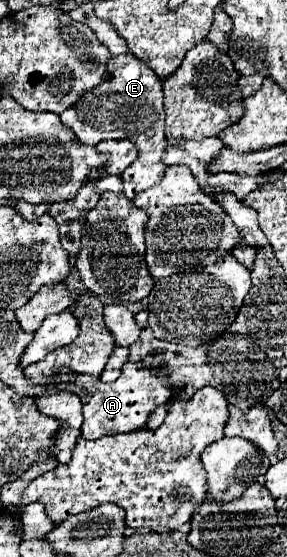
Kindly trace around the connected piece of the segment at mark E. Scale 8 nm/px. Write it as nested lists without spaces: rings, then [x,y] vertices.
[[[132,53],[108,59],[106,69],[110,75],[114,75],[114,83],[100,83],[98,87],[86,91],[80,101],[76,101],[60,115],[60,119],[76,133],[76,137],[84,145],[92,145],[94,141],[102,139],[130,139],[136,143],[136,165],[130,165],[122,175],[122,193],[128,199],[134,199],[134,195],[138,195],[140,191],[156,185],[156,181],[160,181],[160,175],[166,169],[166,165],[162,163],[162,153],[166,151],[162,81],[148,65],[132,57]]]

